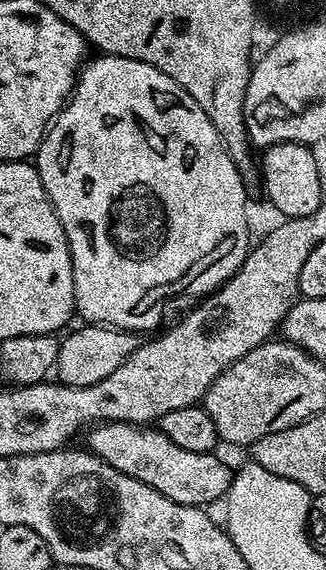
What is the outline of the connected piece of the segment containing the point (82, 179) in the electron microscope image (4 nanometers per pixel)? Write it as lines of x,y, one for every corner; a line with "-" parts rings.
114,55
93,57
80,68
67,104
53,118
47,134
43,136
37,154
37,168
47,198
55,208
55,214
69,243
73,263
75,313
83,316
82,320
89,325
106,325
108,329
126,329
128,333
147,335
164,324
163,309
159,305
173,300
174,297
202,299
220,289
239,270
241,263
247,258
249,248
249,240
247,241
249,190
244,185
233,159
229,159
227,145
221,139
217,127
213,127
209,115
205,115
205,111
197,107
197,99
193,99
189,91
185,91
177,82
169,79
169,75
157,71
157,67
149,67
149,63

